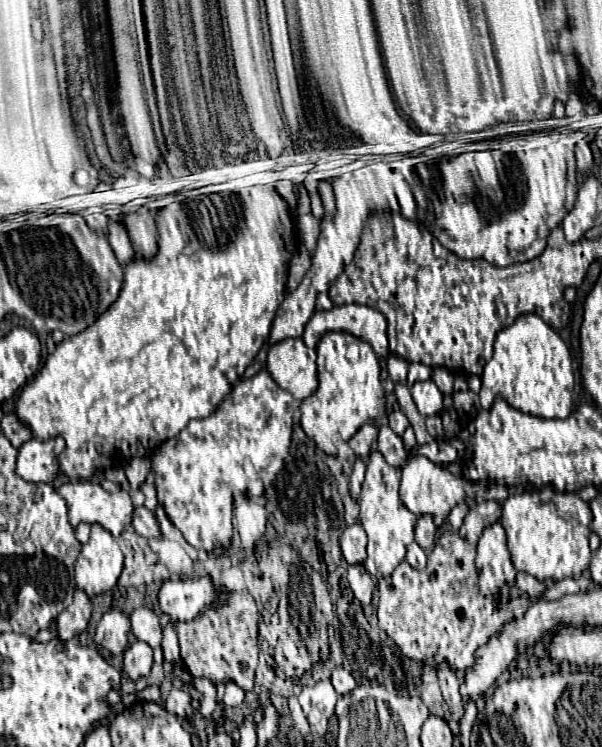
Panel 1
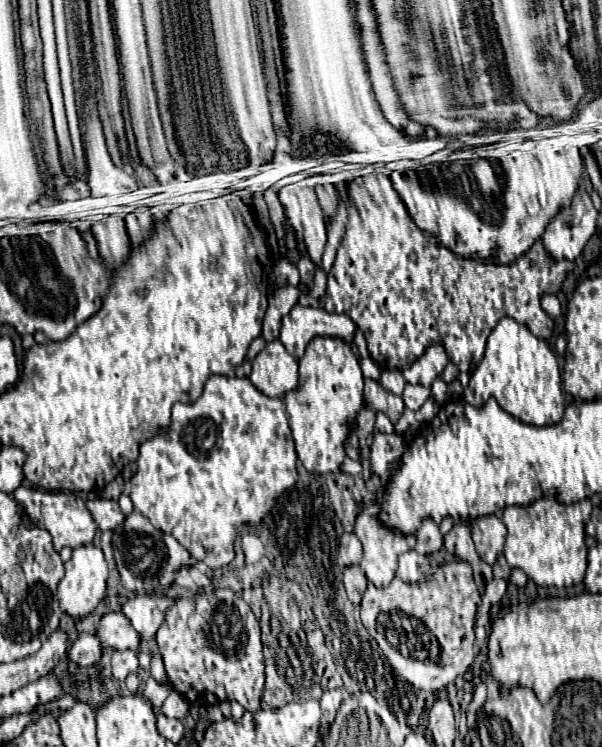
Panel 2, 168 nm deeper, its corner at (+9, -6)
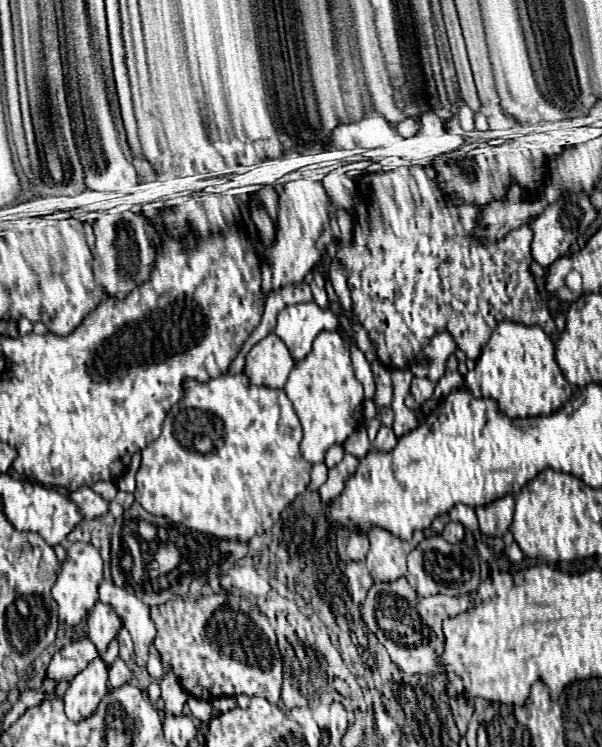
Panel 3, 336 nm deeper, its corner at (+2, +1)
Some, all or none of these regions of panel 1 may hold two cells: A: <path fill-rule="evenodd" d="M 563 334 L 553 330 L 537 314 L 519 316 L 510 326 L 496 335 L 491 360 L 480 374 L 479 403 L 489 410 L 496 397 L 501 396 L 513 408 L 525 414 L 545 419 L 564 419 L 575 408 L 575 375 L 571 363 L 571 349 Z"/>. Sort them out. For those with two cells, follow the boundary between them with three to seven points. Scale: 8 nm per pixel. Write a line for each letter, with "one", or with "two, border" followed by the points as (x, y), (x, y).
A: one

